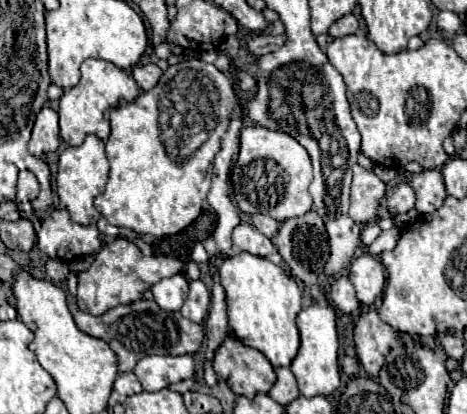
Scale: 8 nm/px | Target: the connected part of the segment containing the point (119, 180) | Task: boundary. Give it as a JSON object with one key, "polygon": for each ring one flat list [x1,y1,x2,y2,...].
{"polygon":[[188,60,168,66,156,88,142,92,136,100,120,104,110,112,110,138,106,142,106,156,110,160,110,180,106,190,94,200,96,210,114,226,130,228,136,234,172,236,192,224,200,212,202,202,210,192,212,160,222,146,222,134,234,114,236,94,234,78,204,60]]}

